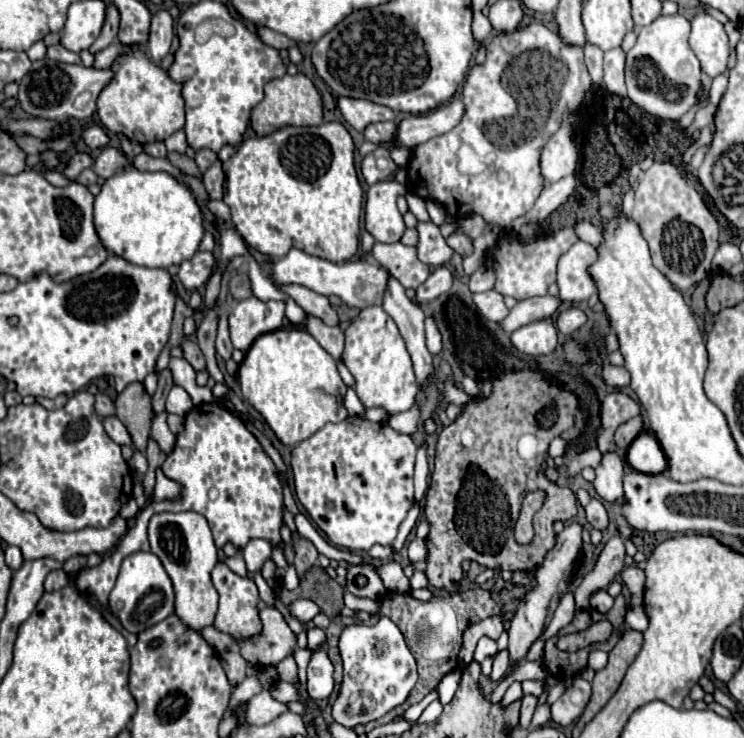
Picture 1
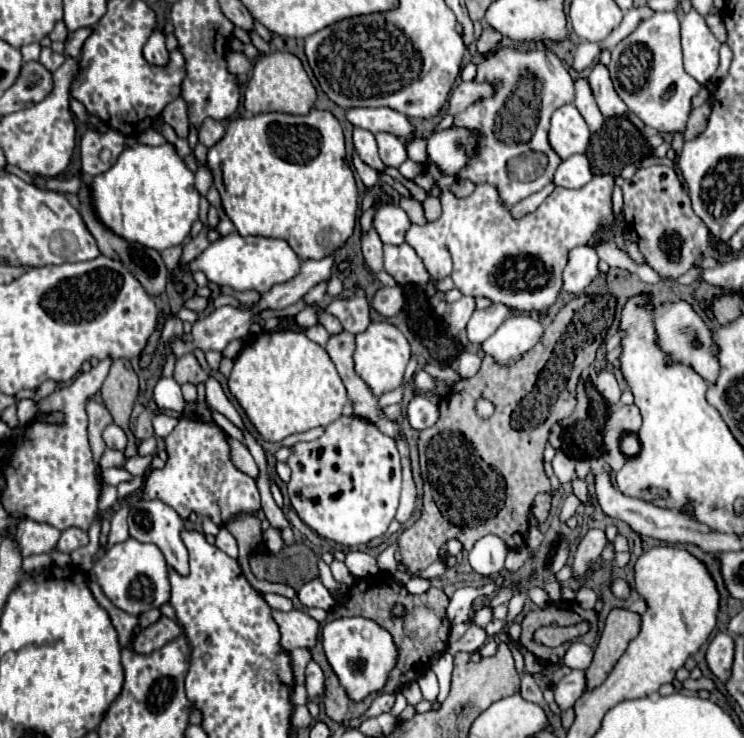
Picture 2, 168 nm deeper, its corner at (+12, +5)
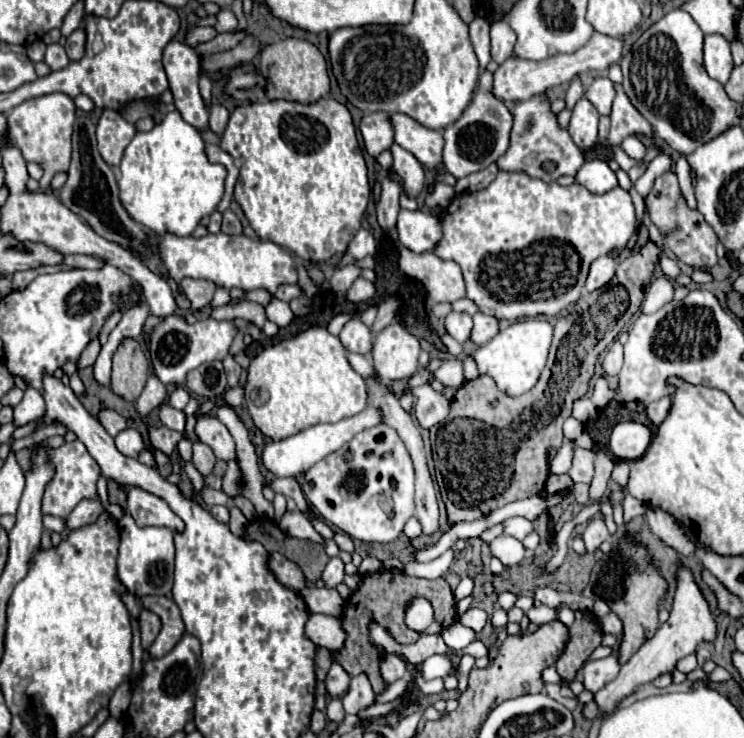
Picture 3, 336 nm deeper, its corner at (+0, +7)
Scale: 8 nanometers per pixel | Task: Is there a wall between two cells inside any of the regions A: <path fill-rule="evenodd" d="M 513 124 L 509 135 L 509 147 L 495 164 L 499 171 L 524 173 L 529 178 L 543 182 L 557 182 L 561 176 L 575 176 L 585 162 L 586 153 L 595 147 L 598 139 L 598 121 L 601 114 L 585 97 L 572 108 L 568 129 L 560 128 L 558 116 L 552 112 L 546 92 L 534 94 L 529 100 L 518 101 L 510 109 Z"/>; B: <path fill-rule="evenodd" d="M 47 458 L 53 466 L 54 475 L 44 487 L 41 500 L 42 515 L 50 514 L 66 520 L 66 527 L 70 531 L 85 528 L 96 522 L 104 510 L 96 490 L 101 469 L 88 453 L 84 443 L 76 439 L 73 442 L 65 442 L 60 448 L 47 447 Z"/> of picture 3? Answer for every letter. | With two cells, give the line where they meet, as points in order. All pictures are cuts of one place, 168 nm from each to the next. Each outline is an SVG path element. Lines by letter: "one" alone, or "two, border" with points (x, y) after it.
A: two, border (567, 130), (571, 139), (586, 152)
B: two, border (97, 499), (82, 499), (67, 516), (67, 520)

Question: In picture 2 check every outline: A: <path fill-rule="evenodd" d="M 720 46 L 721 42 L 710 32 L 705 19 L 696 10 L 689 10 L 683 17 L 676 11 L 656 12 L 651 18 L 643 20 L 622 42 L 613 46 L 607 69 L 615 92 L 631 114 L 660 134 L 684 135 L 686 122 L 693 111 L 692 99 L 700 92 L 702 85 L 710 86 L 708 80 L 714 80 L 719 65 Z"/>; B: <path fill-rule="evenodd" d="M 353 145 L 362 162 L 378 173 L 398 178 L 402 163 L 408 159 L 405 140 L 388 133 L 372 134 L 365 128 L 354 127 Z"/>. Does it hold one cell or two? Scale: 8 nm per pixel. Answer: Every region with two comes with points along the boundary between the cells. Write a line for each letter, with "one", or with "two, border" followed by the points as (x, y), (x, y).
A: two, border (681, 17), (680, 44), (682, 64), (685, 71), (701, 85)
B: two, border (375, 135), (379, 159), (386, 166), (398, 169)

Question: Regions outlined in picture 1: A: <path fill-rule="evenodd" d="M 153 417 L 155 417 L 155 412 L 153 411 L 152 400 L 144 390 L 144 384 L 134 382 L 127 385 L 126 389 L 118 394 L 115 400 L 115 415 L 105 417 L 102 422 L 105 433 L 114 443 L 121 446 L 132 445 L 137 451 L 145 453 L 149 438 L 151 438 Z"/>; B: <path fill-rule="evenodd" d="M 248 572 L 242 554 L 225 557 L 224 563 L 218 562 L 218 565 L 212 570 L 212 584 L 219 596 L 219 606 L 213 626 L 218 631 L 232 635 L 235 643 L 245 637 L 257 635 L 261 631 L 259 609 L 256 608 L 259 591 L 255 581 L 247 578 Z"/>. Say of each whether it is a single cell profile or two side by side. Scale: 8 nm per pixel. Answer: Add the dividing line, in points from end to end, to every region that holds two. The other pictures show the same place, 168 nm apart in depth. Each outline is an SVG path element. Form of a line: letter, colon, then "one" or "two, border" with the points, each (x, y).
A: two, border (115, 415), (129, 434), (131, 444)
B: two, border (224, 562), (234, 572), (246, 577)

